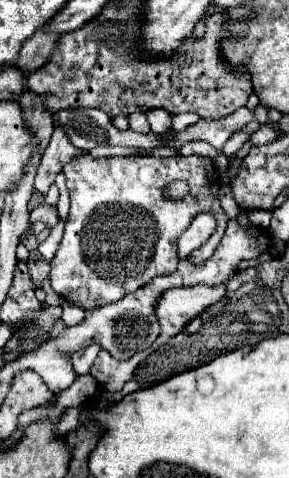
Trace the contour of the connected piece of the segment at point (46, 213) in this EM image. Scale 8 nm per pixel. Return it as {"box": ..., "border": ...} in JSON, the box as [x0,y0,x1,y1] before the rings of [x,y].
{"box":[20,202,59,240],"border":[[[45,202],[41,203],[30,212],[29,227],[25,229],[23,235],[20,237],[20,240],[25,237],[34,223],[42,221],[47,227],[49,227],[49,229],[52,229],[57,224],[58,220],[59,217],[57,209],[55,207],[48,206]]]}

